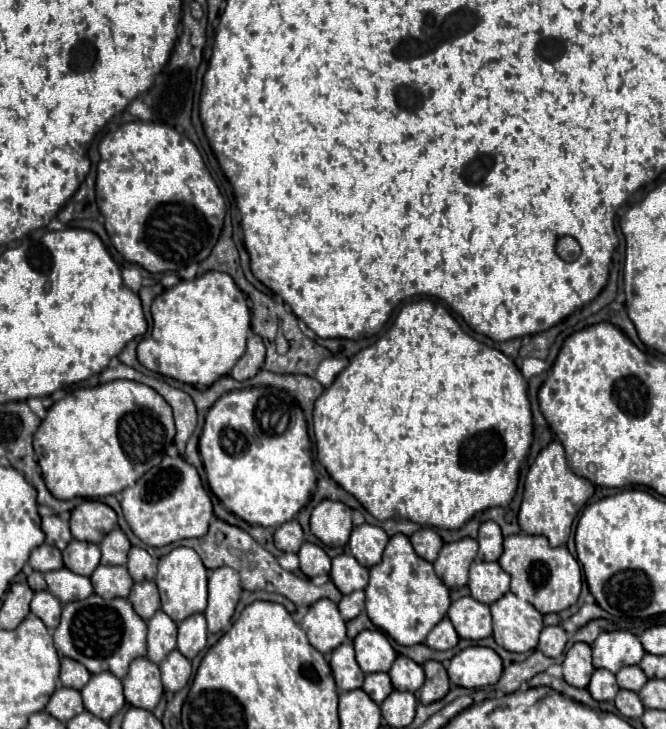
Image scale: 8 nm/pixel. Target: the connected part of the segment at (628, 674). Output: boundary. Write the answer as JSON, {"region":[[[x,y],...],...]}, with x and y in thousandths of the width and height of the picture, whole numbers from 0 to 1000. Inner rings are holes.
{"region":[[[937,914],[928,925],[925,925],[928,941],[949,947],[949,949],[961,949],[961,944],[973,936],[973,930],[967,927],[967,922],[961,919],[961,914]]]}

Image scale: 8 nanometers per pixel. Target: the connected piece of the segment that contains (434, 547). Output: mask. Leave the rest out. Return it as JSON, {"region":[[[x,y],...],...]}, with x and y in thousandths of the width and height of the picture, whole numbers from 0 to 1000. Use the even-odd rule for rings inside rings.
{"region":[[[631,724],[628,730],[622,730],[619,735],[616,735],[616,743],[619,743],[619,749],[622,749],[622,757],[631,763],[631,765],[637,765],[637,768],[643,768],[643,771],[652,771],[655,768],[655,763],[658,763],[658,757],[661,757],[661,752],[664,752],[664,738],[649,727],[649,724]]]}

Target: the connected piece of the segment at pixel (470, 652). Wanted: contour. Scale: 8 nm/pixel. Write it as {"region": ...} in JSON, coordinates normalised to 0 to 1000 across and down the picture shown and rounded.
{"region":[[[706,886],[676,905],[673,927],[679,938],[694,944],[736,941],[754,927],[754,905],[736,889]]]}

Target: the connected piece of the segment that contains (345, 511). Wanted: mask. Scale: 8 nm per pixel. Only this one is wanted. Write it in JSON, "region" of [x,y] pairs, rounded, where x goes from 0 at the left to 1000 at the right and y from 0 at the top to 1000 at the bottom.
{"region":[[[483,686],[465,708],[468,733],[492,749],[520,749],[529,730],[529,697],[514,689]]]}

